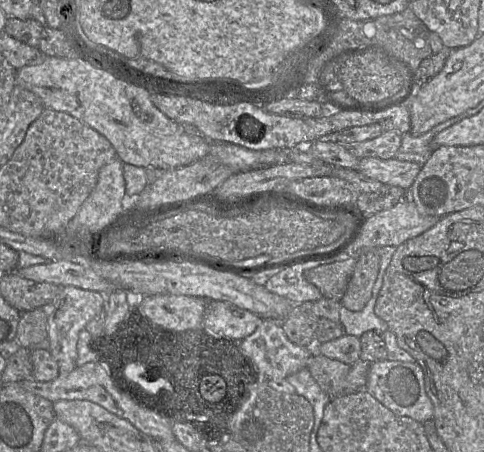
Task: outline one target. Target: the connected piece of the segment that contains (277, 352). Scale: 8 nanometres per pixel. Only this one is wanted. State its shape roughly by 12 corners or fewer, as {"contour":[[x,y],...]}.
{"contour":[[262,319],[240,341],[260,377],[282,380],[315,352],[292,343],[283,320]]}

